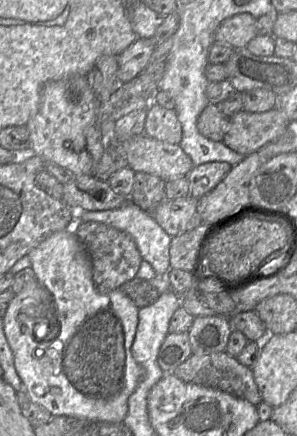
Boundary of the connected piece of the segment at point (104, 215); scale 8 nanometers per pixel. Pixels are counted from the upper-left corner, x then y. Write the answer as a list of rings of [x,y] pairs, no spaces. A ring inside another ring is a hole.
[[[130,200],[122,207],[113,210],[86,211],[82,209],[79,212],[79,218],[84,223],[99,222],[128,233],[134,239],[142,259],[152,266],[157,276],[166,275],[171,269],[169,251],[172,237],[157,224],[149,213]]]

